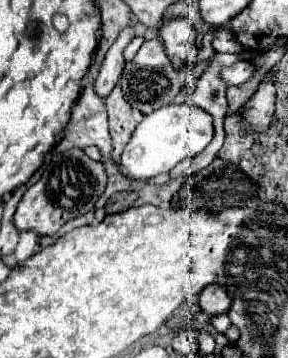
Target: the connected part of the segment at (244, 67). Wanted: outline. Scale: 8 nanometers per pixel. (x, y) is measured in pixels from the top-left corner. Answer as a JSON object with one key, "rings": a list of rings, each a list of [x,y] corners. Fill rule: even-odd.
{"rings":[[[238,61],[230,67],[224,67],[220,77],[228,83],[228,85],[242,85],[246,83],[254,73],[254,67],[248,63],[248,61]]]}

